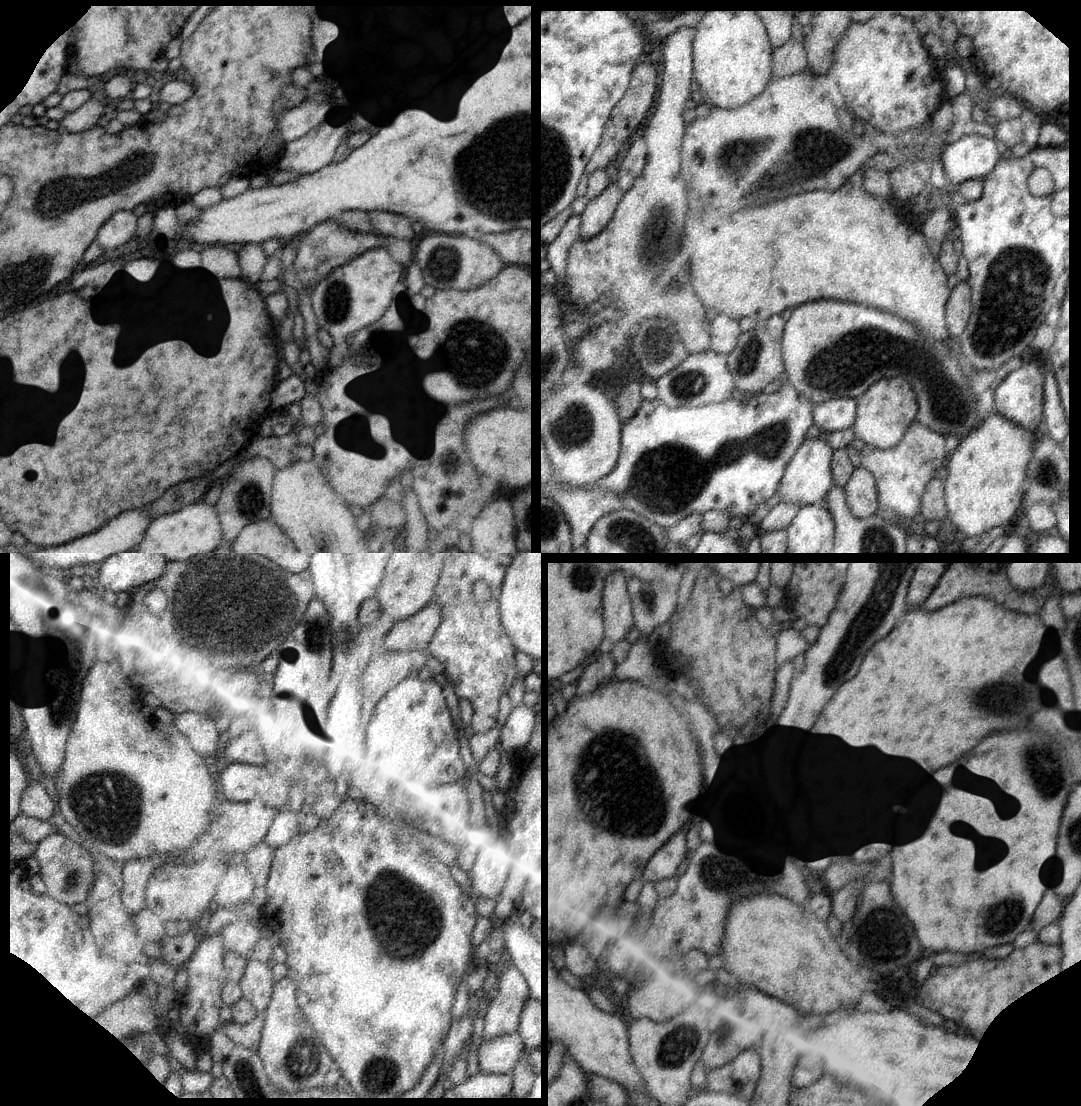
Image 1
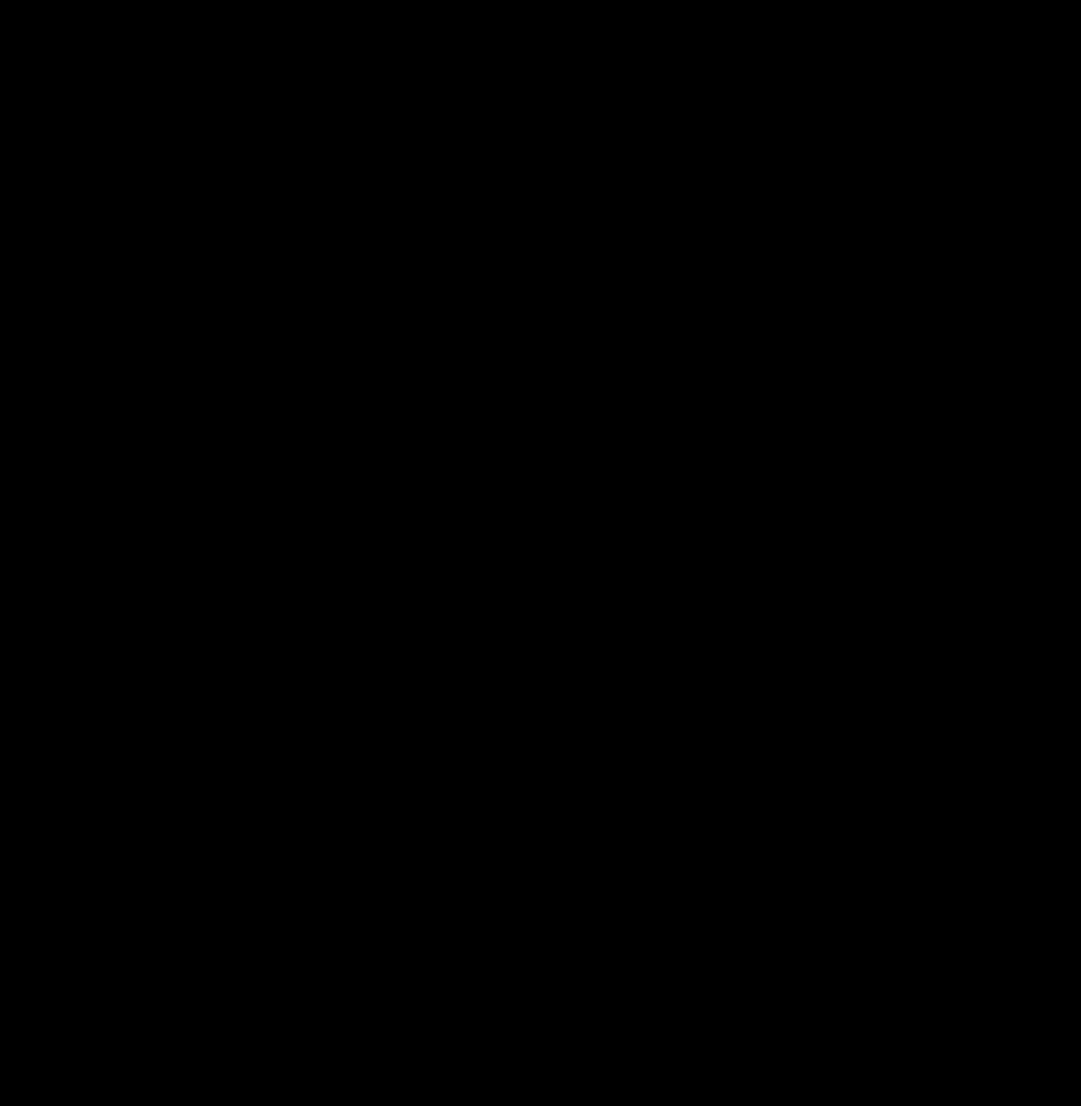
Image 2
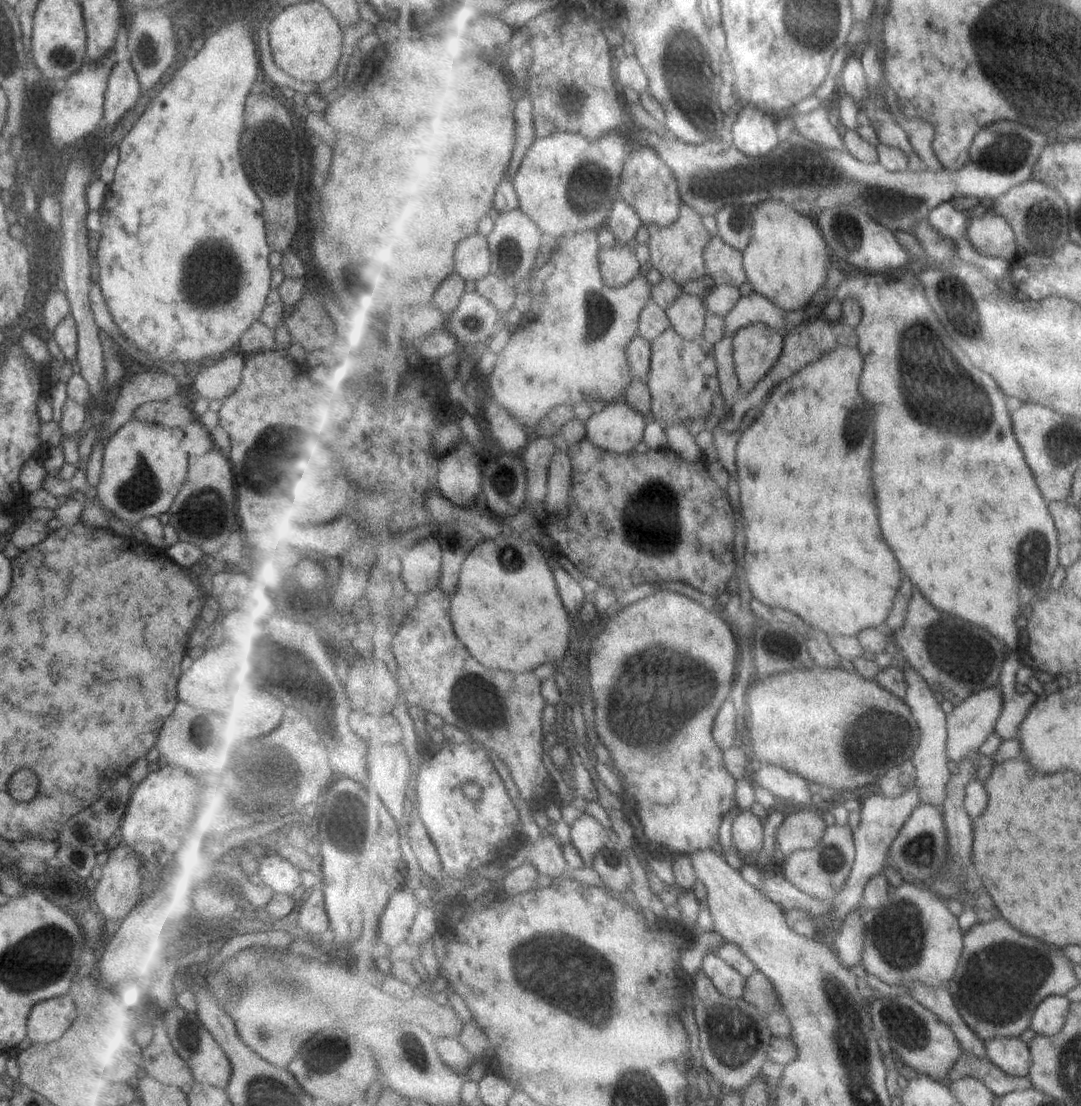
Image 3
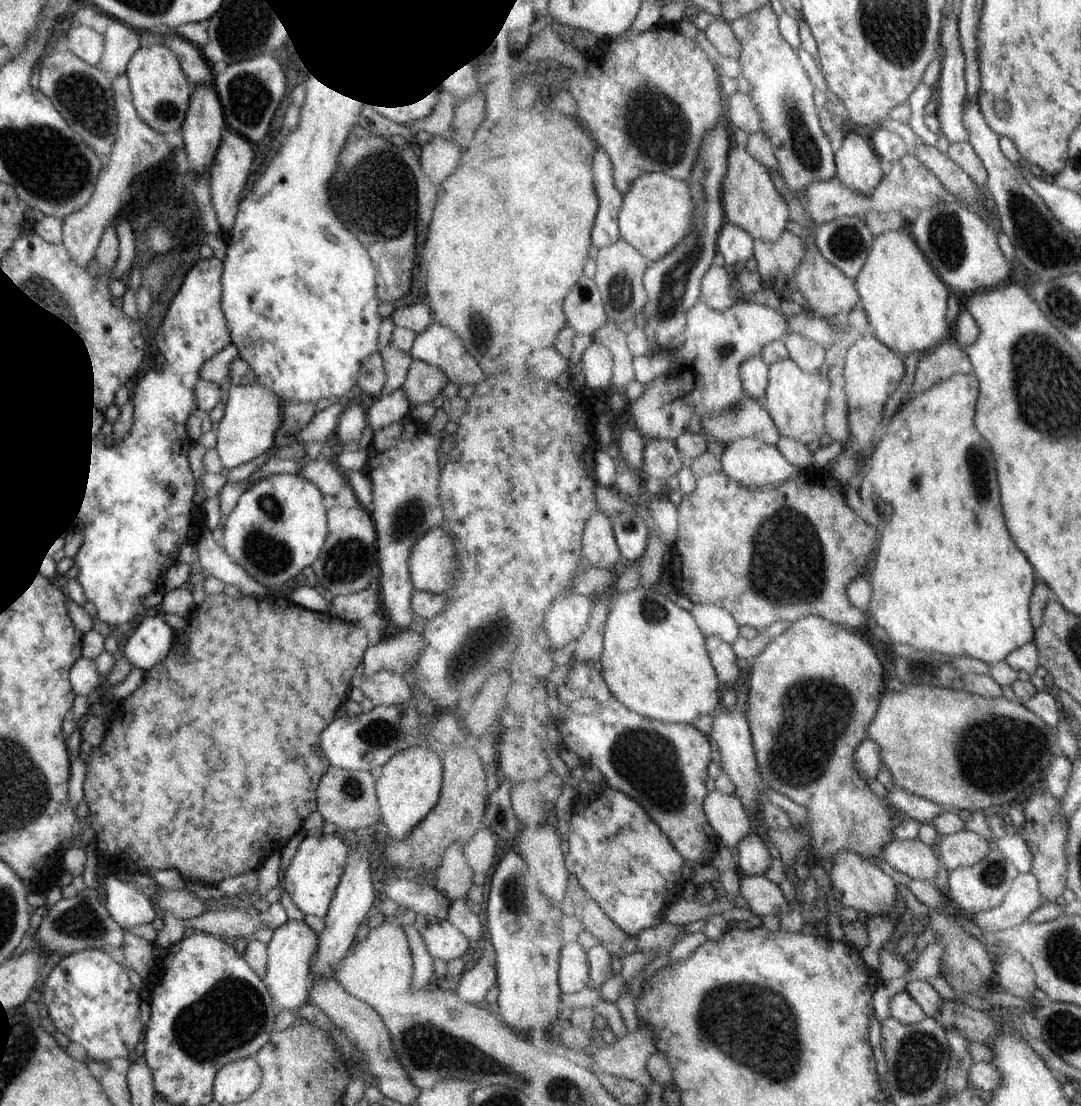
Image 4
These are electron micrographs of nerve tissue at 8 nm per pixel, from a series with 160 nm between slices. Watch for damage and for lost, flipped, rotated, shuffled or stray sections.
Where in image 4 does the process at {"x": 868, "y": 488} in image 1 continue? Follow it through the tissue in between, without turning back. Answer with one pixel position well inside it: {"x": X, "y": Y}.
{"x": 812, "y": 358}

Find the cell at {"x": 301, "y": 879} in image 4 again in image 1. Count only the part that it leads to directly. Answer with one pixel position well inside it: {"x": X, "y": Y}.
{"x": 194, "y": 532}

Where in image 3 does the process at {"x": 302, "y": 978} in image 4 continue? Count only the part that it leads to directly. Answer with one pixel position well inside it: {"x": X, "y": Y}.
{"x": 117, "y": 891}

